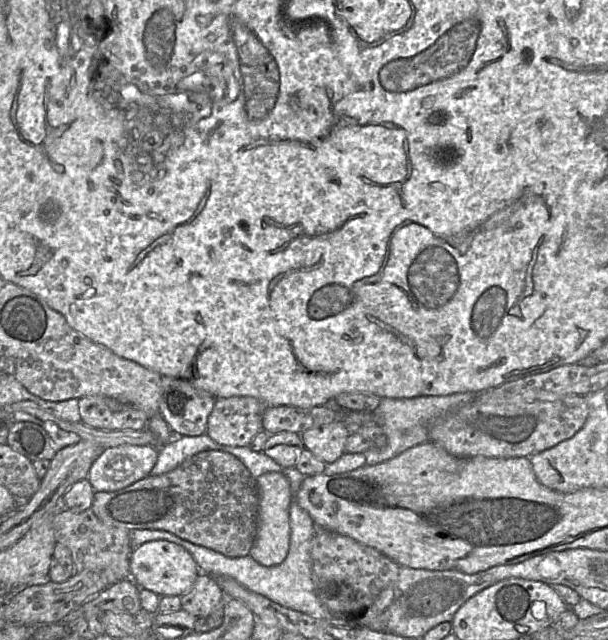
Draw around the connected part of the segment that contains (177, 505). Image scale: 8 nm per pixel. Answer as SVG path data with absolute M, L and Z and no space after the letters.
M205 450L165 474L149 474L118 491L95 492L91 509L99 519L118 528L166 530L228 557L243 557L256 538L259 491L256 479L238 458Z

